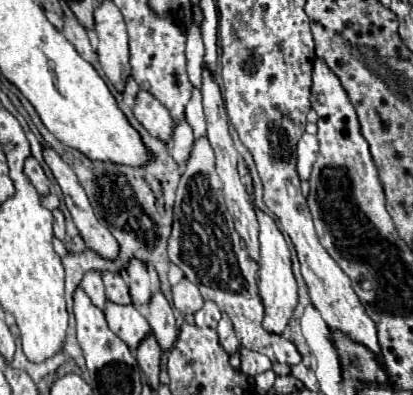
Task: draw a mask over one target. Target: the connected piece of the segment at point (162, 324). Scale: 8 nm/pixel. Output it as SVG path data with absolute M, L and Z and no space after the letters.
M155 291L151 301L146 305L138 307L139 312L149 321L151 331L155 333L159 345L163 351L171 349L175 339L177 339L177 325L175 325L175 317L171 311L169 301L165 299L165 295L161 291Z

